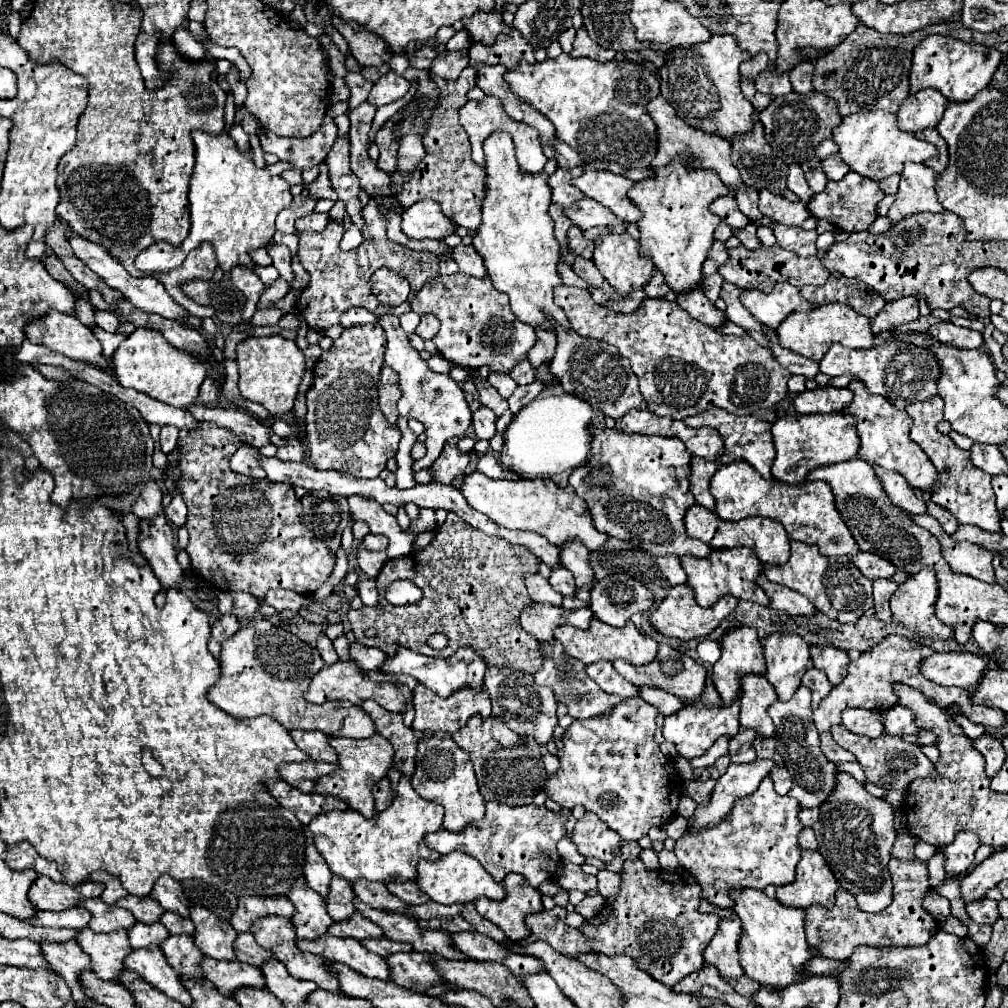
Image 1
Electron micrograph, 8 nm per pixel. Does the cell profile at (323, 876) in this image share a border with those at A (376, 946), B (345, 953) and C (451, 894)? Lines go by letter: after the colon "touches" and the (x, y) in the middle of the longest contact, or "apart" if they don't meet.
A: apart
B: apart
C: apart

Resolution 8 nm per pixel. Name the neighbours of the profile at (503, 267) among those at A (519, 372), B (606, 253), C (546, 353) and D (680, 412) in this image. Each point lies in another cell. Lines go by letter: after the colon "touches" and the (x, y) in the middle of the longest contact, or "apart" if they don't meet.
A: apart
B: apart
C: touches (546, 330)
D: touches (561, 307)

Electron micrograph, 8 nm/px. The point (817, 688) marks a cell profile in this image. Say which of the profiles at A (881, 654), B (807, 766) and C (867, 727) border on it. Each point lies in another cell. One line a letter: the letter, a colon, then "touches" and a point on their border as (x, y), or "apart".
A: touches (822, 699)
B: touches (810, 695)
C: apart

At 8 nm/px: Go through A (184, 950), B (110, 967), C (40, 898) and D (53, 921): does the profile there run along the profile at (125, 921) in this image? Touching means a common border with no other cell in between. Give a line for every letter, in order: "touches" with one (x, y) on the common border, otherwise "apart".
A: apart
B: touches (107, 932)
C: touches (87, 898)
D: touches (89, 911)

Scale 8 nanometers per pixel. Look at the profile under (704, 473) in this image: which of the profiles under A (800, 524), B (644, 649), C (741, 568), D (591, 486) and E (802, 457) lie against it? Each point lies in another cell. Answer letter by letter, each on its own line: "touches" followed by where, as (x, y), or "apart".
A: touches (709, 483)
B: apart
C: apart
D: touches (688, 481)
E: apart

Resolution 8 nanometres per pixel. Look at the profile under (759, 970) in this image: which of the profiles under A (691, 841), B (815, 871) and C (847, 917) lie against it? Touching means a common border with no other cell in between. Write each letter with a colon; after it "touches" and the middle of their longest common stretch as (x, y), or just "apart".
A: touches (739, 890)
B: touches (789, 906)
C: touches (806, 937)

